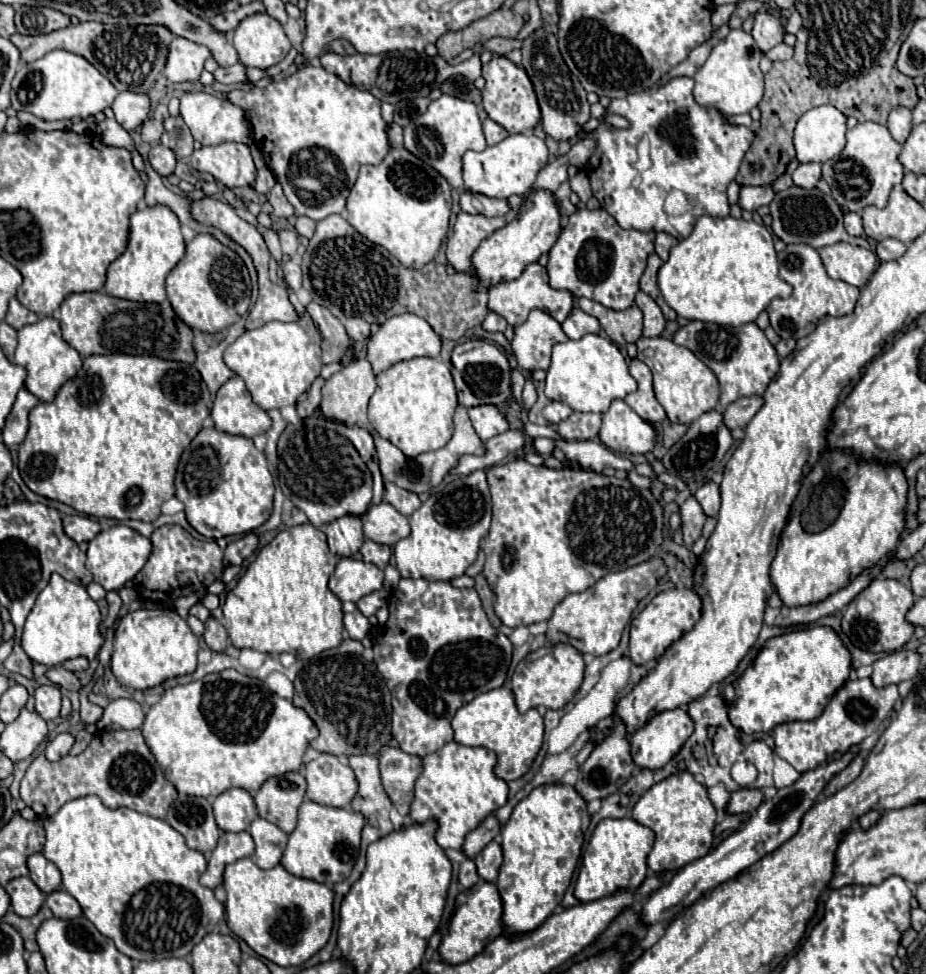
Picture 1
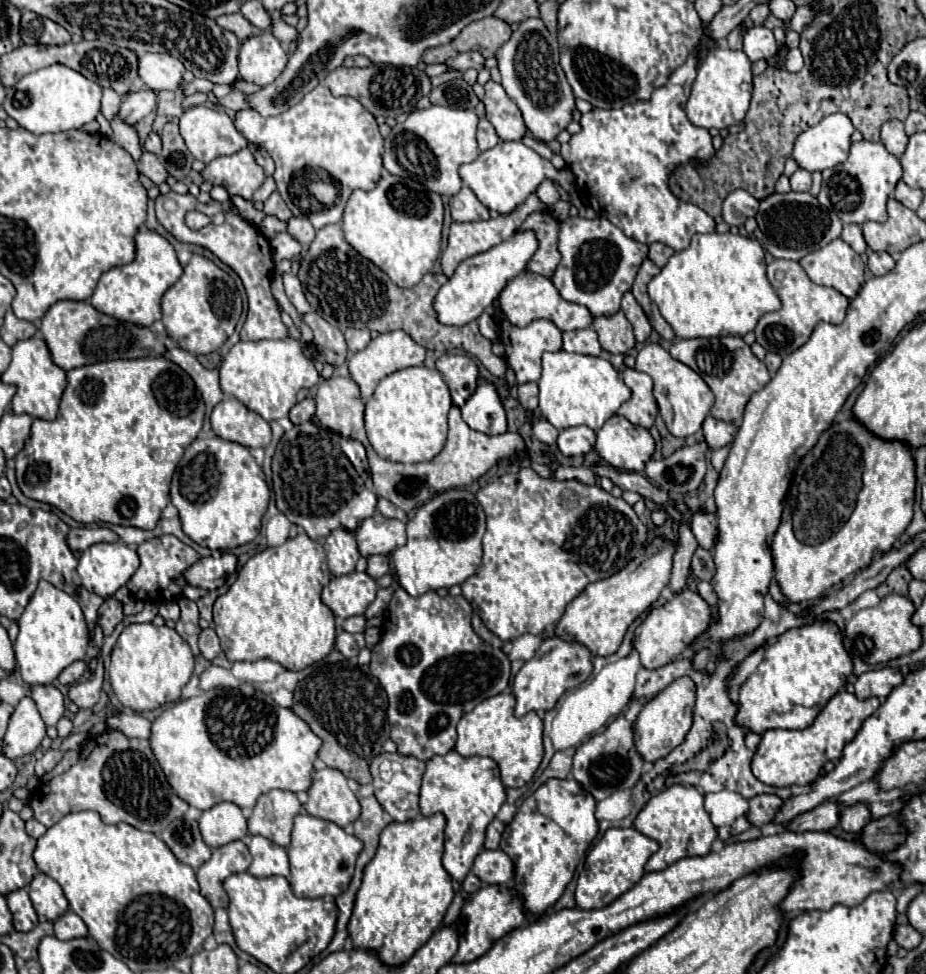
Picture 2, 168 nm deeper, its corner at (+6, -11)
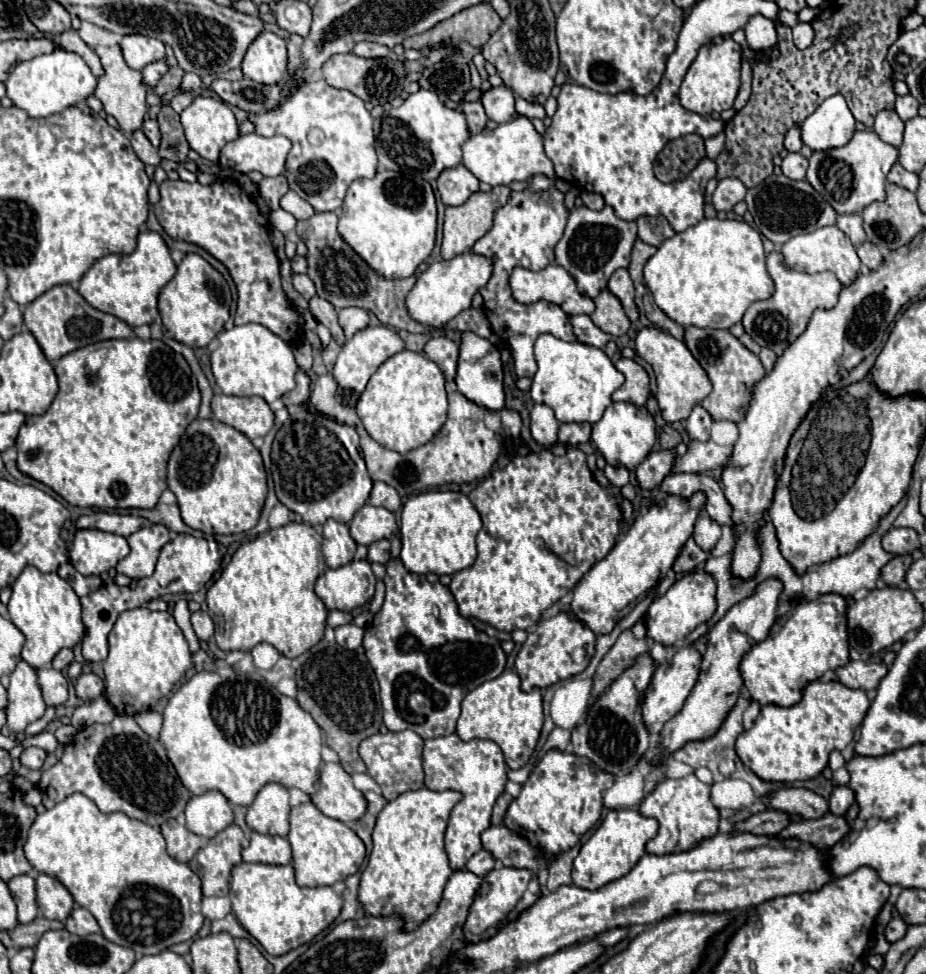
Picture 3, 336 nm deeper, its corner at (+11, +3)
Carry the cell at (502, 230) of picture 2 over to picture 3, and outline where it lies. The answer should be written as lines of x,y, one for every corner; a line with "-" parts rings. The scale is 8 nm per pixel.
494,186
490,192
474,192
464,204
460,206
448,206
446,208
446,216
444,216
444,240
442,240
442,258
450,260
458,254
468,252
476,240
480,240
490,228
492,228
492,218
496,208
500,208
500,204
506,204
510,196
510,188
508,186

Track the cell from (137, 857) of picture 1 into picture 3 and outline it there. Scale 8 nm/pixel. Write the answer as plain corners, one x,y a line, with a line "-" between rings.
72,794
72,796
68,796
66,800
62,800
60,804
56,804
54,808
48,808
44,814
38,814
38,818
34,820
34,824
32,824
32,828
30,828
28,840
26,840
26,844
24,844
24,855
28,858
28,862
30,862
40,874
44,872
44,874
56,878
58,882
62,882
62,884
68,888
68,892
72,894
72,898
74,898
74,902
76,902
78,906
82,906
82,908
86,908
86,910
92,912
92,916
98,920
98,924
100,924
100,928
102,928
102,934
104,934
108,940
112,940
114,944
132,948
136,954
142,954
142,956
144,956
144,954
162,952
162,950
166,950
166,948
170,948
170,946
174,946
174,944
192,940
192,938
198,934
198,930
202,928
204,916
202,916
202,913
195,913
197,904
200,904
202,901
200,878
198,878
186,864
176,862
174,858
170,858
170,856
166,854
164,836
162,836
154,826
144,824
144,822
140,822
140,820
132,820
132,818
120,814
120,812
108,814
108,816
102,814
102,812
96,808
96,804
94,804
88,796
84,796
84,794

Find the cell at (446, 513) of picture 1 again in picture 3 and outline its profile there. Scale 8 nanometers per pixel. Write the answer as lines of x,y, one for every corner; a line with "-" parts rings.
422,492
412,496
402,510
402,564
414,574
454,574
474,564
476,534
482,528
480,514
462,492

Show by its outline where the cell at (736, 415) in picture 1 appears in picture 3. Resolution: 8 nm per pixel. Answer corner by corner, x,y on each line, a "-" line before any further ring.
696,406
692,410
692,414
686,418
686,434
692,438
692,440
702,440
706,442
710,438
710,428
712,428
712,418
710,414
702,408
702,406

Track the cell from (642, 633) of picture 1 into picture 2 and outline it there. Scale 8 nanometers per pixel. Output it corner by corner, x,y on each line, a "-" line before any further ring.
691,590
677,592
673,600
653,608
635,630
633,648
639,652
641,666
659,668
673,662
677,656
681,656
689,648
689,644
697,638
697,634
701,634
701,630
709,626
709,622
711,622
709,604
697,592
691,592

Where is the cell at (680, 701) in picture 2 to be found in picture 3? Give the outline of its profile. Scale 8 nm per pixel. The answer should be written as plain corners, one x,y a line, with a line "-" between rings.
684,646
680,648
670,660
666,660
664,664
658,666
658,670
654,672
652,676
652,682
646,690
646,696
644,696
644,704
642,704
642,714
644,714
644,722
646,722
646,728
652,732
652,734
658,734
660,728
672,718
676,716
676,712
680,712
680,708
684,706
688,694
692,692
696,680
698,680
698,674
700,674
700,652
694,648
694,646

